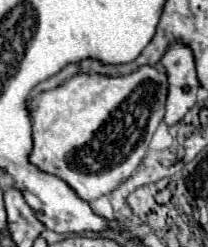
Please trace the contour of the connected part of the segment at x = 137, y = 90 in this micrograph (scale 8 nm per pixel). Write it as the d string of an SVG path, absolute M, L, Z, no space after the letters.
M141 66L127 76L103 76L103 74L75 74L63 86L41 92L31 100L33 118L33 164L49 174L65 178L81 198L95 200L113 192L123 184L141 164L151 136L157 130L165 114L165 100L169 92L167 72L163 66Z

